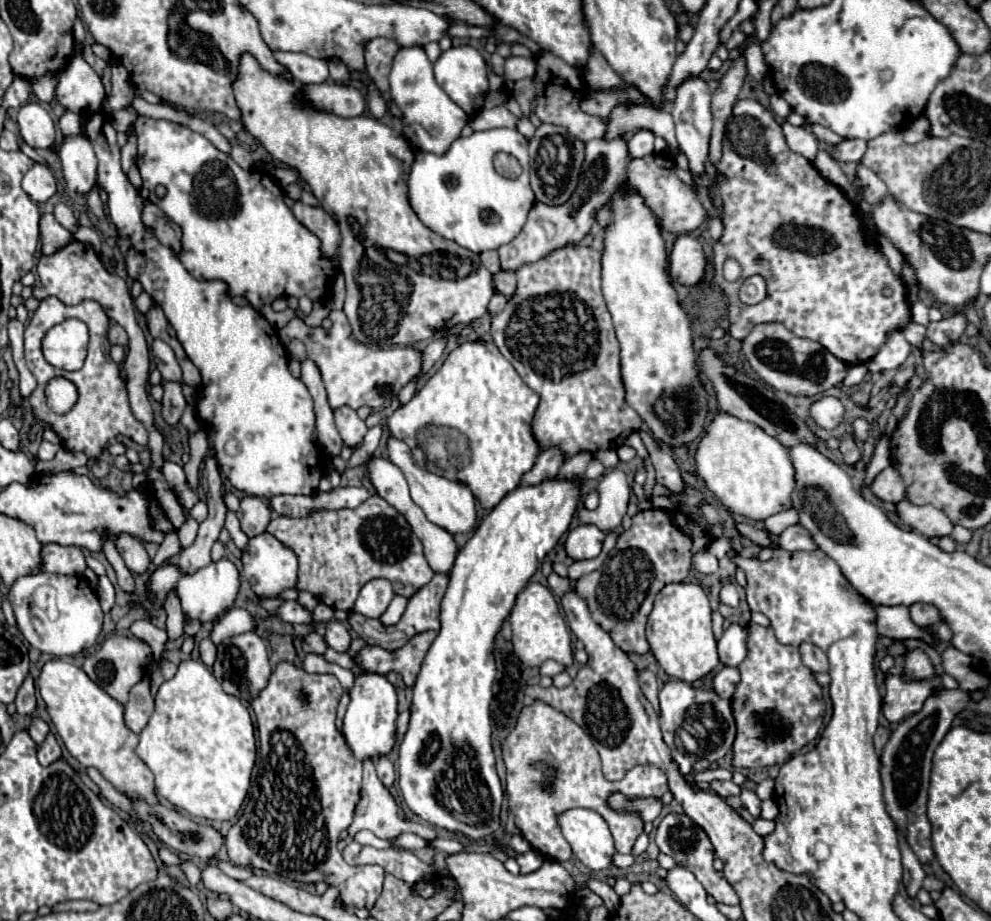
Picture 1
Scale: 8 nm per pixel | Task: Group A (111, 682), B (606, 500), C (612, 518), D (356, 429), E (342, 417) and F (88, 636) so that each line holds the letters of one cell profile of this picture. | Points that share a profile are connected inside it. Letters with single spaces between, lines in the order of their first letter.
A
B C
D E
F

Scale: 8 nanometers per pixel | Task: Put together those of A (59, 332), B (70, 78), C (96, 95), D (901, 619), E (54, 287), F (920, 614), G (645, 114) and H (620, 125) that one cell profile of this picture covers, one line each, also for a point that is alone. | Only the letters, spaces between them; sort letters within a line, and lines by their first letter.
A
B C
D
E
F
G H

